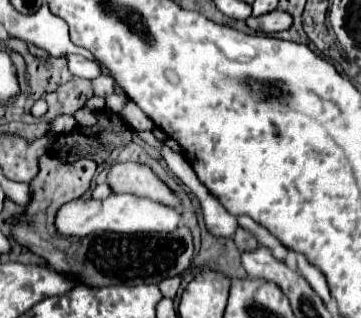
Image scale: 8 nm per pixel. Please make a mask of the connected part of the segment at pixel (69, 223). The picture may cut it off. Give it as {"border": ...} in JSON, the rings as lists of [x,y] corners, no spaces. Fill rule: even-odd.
{"border":[[[111,194],[101,202],[91,202],[91,198],[75,198],[63,204],[55,216],[55,228],[61,236],[89,236],[95,232],[119,232],[119,234],[137,234],[137,232],[169,232],[179,224],[179,214],[161,206],[149,198],[139,198],[133,194]]]}

